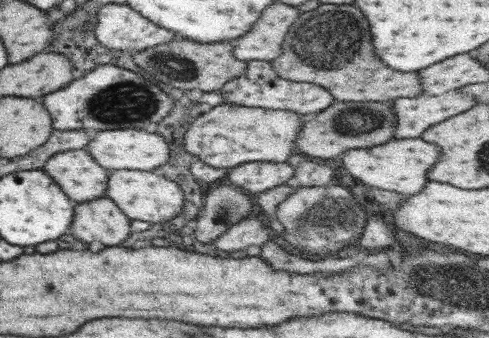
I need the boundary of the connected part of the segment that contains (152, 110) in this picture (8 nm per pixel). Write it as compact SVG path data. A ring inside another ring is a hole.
M101 65L81 78L41 97L43 109L51 117L53 130L98 132L109 129L141 129L143 125L159 123L173 106L171 97L136 73Z

